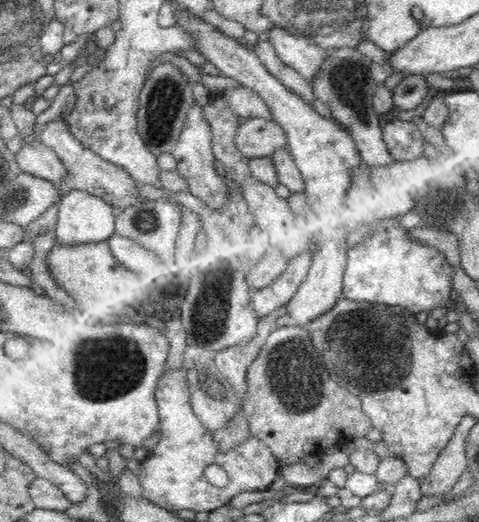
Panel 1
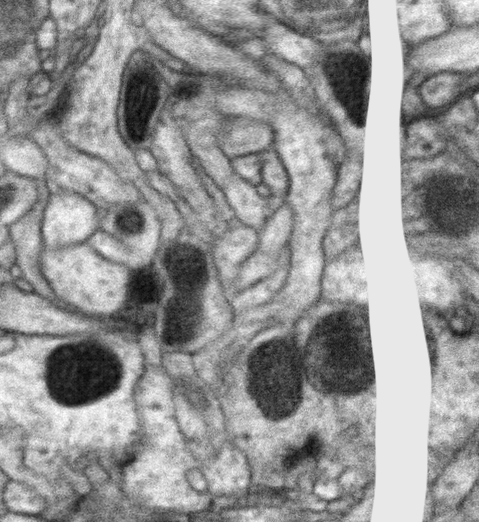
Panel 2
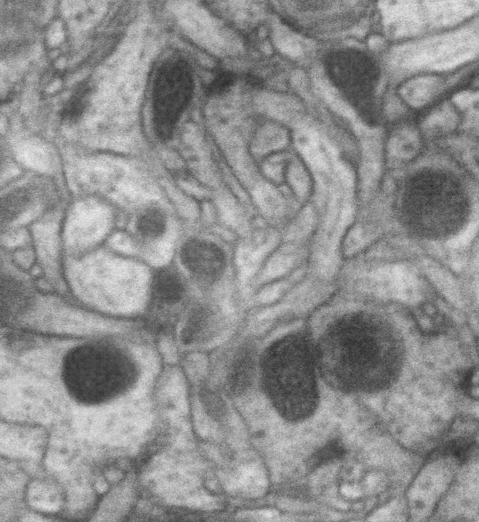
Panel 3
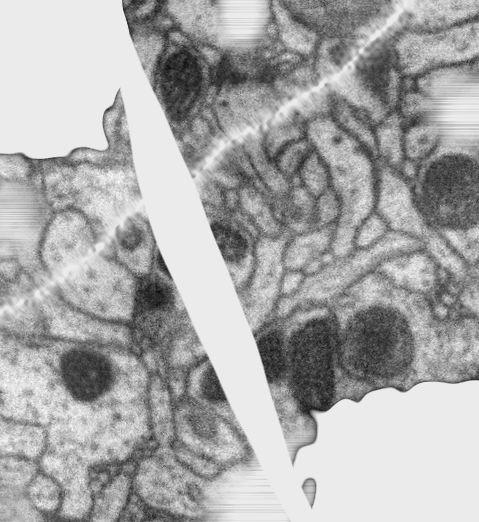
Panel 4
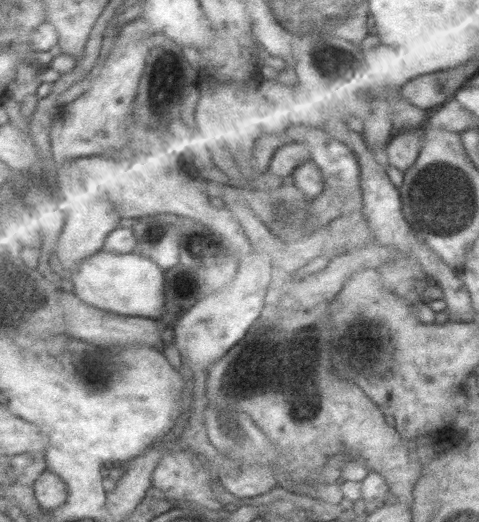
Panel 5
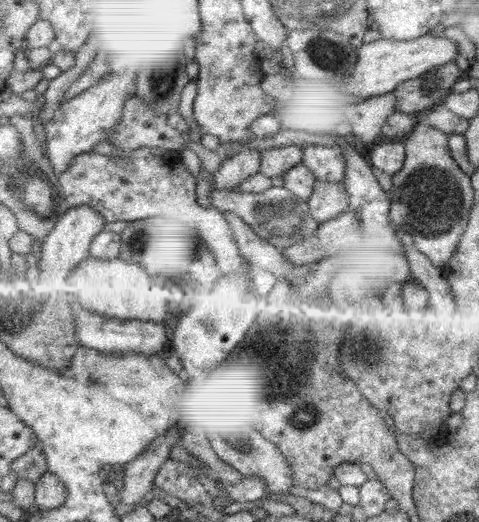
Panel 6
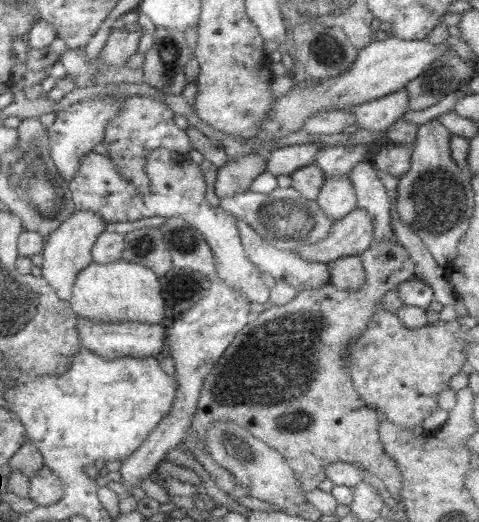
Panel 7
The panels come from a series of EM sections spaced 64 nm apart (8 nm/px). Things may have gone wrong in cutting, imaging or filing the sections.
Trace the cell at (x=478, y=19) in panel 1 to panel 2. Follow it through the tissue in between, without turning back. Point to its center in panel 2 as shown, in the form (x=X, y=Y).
(x=466, y=48)

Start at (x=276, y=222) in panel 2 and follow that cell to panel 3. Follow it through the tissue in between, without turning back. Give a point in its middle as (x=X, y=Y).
(x=303, y=230)

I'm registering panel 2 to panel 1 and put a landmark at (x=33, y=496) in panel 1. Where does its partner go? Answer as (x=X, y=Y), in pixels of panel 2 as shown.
(x=6, y=500)

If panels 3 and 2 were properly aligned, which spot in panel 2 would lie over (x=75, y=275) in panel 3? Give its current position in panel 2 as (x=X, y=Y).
(x=56, y=276)

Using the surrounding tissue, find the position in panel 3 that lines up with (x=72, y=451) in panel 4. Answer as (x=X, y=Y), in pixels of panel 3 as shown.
(x=75, y=451)

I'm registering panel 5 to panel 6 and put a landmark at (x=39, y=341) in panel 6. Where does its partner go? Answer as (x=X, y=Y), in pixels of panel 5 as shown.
(x=39, y=338)

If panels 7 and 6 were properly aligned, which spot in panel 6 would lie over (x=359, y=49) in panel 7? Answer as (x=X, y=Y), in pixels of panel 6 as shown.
(x=353, y=49)

